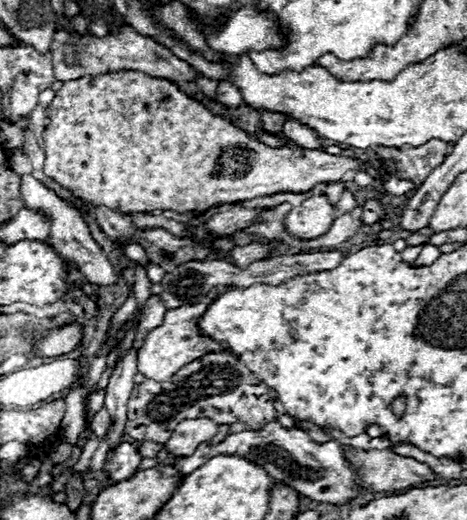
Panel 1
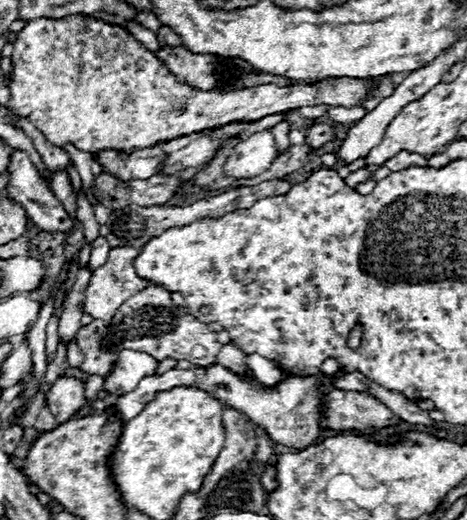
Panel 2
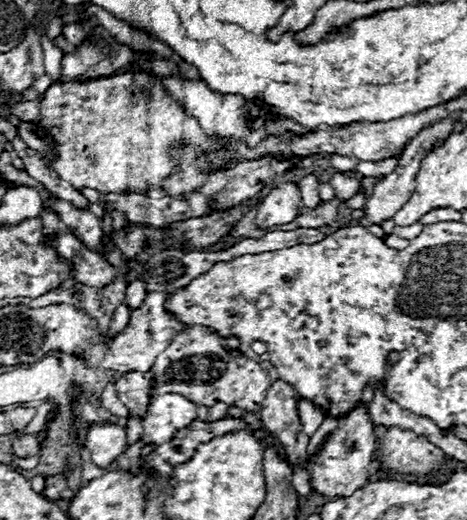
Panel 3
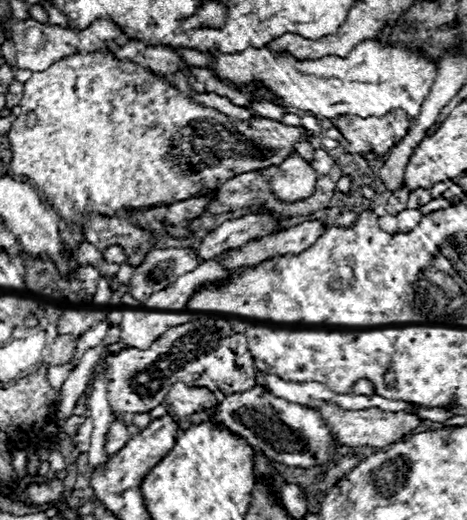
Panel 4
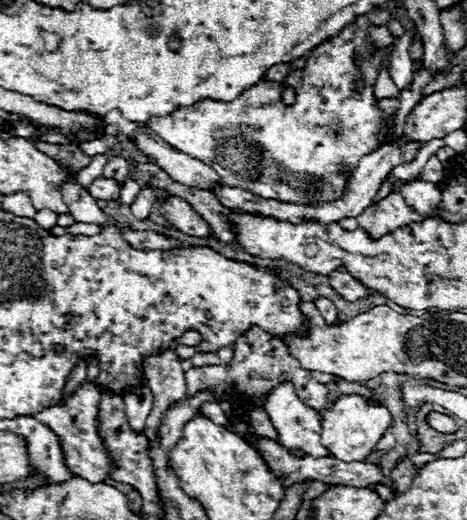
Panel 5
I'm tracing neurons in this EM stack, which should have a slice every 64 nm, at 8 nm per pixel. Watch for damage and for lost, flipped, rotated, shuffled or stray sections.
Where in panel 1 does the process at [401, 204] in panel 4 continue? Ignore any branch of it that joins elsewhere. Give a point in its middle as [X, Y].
[419, 238]

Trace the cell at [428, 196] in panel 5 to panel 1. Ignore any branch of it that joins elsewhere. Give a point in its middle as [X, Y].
[27, 224]

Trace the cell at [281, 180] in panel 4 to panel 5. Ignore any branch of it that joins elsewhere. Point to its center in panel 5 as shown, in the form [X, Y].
[178, 213]

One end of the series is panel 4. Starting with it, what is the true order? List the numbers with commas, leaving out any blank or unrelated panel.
4, 1, 2, 3, 5

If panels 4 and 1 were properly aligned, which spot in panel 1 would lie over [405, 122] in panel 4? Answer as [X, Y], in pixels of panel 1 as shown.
[444, 153]

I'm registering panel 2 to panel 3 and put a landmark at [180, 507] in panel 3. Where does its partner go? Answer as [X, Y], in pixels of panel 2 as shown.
[133, 461]

